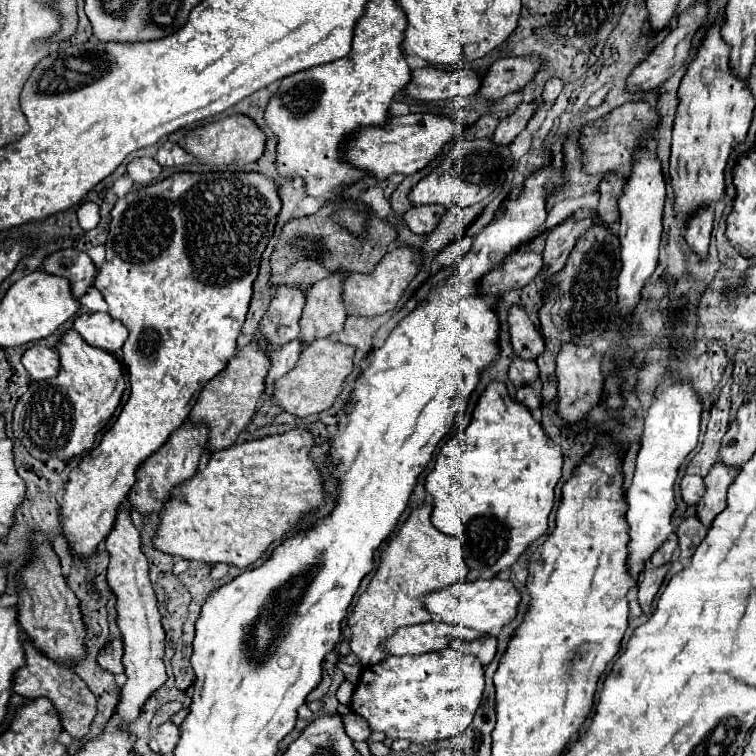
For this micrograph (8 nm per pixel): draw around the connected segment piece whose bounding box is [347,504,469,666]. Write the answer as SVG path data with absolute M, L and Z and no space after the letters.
M421 504L411 510L397 536L391 538L381 550L379 568L353 608L353 614L347 622L351 630L349 646L359 656L361 666L373 666L379 664L379 660L387 658L381 650L381 642L389 638L397 628L431 620L431 614L421 602L423 594L451 586L457 580L465 578L469 572L459 540L433 528L429 520L431 510L431 504Z

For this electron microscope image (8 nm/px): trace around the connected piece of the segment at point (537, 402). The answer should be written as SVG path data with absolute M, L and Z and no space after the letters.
M523 384L523 388L517 390L515 398L517 398L519 402L523 402L523 404L525 404L527 408L531 408L531 410L541 406L541 396L537 394L537 388L535 388L533 384Z

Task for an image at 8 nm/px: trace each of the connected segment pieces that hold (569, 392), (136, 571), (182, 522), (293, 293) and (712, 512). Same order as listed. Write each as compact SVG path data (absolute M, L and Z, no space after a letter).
M563 344L557 354L557 380L559 380L559 414L565 422L575 422L589 414L589 410L599 402L603 390L601 376L601 354L597 354L591 346L575 346Z
M121 506L115 518L115 526L111 534L105 538L105 548L109 552L109 570L107 570L107 582L117 596L115 608L117 608L117 626L123 636L125 646L125 674L127 684L121 692L121 706L119 716L121 724L127 726L131 720L135 720L141 712L143 702L167 680L165 666L163 666L163 644L165 644L165 632L161 626L161 614L157 610L157 598L153 592L153 586L149 582L149 568L147 558L143 556L139 548L139 530L133 526L131 516L127 512L127 506Z
M295 428L283 434L233 444L225 450L215 450L203 470L175 486L171 500L165 502L163 512L159 514L159 528L153 536L153 548L169 556L181 556L203 564L223 562L247 568L263 556L273 540L291 530L301 514L323 506L325 496L321 476L309 458L311 448L313 436L307 430Z
M279 284L275 288L271 306L259 324L259 334L267 342L269 352L299 336L299 320L303 306L305 306L303 288L289 284Z
M715 462L709 470L709 474L703 478L705 482L705 494L697 504L697 516L705 526L711 526L715 516L725 508L727 504L727 490L733 484L739 468L731 468L723 462Z

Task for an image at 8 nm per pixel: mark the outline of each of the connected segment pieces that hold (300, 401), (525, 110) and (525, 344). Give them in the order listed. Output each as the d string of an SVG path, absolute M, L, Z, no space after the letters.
M319 338L319 340L311 342L309 346L303 348L295 368L291 372L287 372L285 376L281 376L279 380L275 380L273 402L281 410L295 414L295 416L309 416L309 414L317 414L317 412L331 408L337 394L341 392L343 380L353 370L353 364L351 364L353 354L355 354L353 346L341 344L335 338Z
M523 102L511 116L503 118L495 130L495 142L497 144L511 144L515 136L527 126L529 118L535 112L535 102Z
M521 306L509 308L509 334L515 356L523 360L535 360L545 348L543 336L537 332L535 324Z

